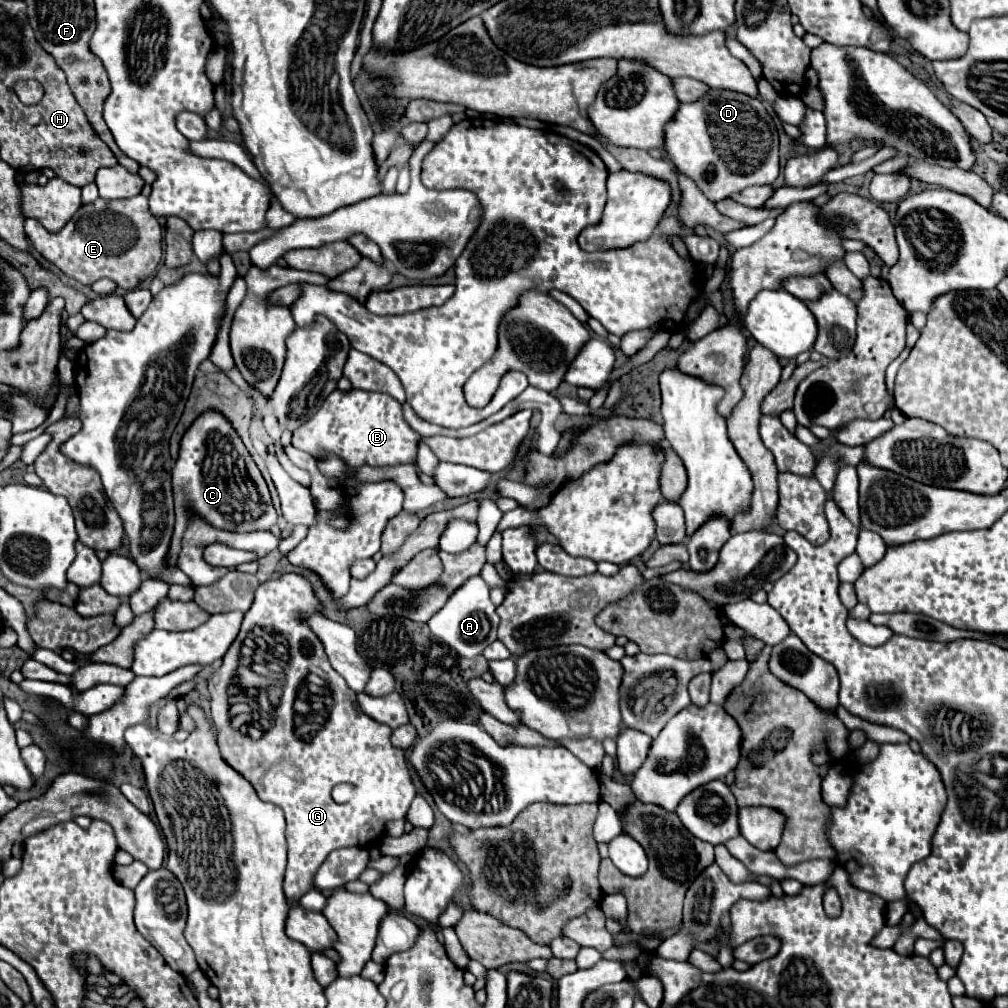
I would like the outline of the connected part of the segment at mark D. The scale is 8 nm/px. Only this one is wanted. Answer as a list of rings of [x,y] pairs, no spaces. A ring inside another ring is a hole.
[[[709,89],[703,97],[695,103],[681,103],[673,121],[665,125],[665,157],[673,163],[673,167],[695,181],[701,193],[709,201],[727,199],[731,193],[741,191],[751,185],[765,185],[773,183],[779,175],[779,137],[777,127],[767,111],[765,103],[757,97],[749,97],[743,93],[727,91],[727,89]]]

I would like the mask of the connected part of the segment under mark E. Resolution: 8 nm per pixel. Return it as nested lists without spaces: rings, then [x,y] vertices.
[[[137,195],[133,199],[101,199],[83,203],[81,209],[65,223],[57,233],[47,231],[39,221],[25,221],[25,235],[47,261],[59,267],[65,275],[83,285],[107,277],[121,289],[135,289],[139,281],[153,275],[161,261],[161,227],[151,215],[147,197]]]

